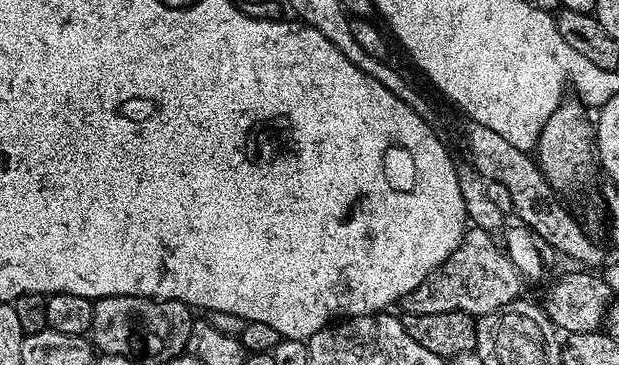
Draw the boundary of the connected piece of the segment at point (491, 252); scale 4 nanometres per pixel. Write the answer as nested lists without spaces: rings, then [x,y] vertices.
[[[477,228],[467,229],[462,242],[438,267],[404,299],[406,314],[428,312],[464,312],[481,316],[498,310],[519,297],[520,275],[503,247],[491,240],[488,232]]]

